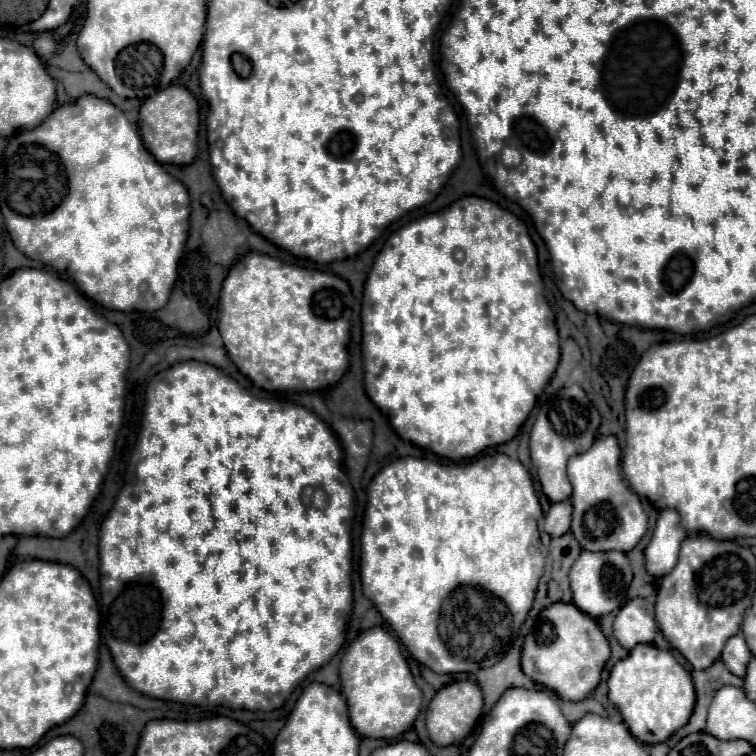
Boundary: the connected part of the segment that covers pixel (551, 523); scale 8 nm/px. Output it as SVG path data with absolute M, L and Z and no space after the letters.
M569 500L551 504L551 508L543 520L543 530L549 536L563 536L571 528L571 512L573 512L573 506Z

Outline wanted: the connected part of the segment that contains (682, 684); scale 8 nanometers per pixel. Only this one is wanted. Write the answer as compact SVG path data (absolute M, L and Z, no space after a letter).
M639 644L637 648L633 648L633 652L629 652L627 658L619 660L613 666L607 684L609 684L609 700L619 708L631 734L643 744L665 742L673 732L677 732L681 726L689 722L695 706L695 688L693 688L691 674L673 658L671 652L659 650L653 644Z

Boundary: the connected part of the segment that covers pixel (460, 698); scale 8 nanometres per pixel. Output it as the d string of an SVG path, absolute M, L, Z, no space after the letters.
M461 680L461 682L453 682L453 684L441 688L427 708L429 738L437 746L449 746L449 744L461 742L473 730L477 718L481 716L481 710L483 710L483 694L475 682Z

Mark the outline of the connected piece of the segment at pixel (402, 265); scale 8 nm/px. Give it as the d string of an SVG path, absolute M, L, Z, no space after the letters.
M463 196L448 208L414 220L395 234L389 236L385 248L373 262L373 268L365 282L363 294L363 362L365 362L365 390L367 396L379 406L379 410L387 416L393 430L418 447L430 450L449 458L453 462L472 459L481 450L497 444L509 442L527 414L533 410L537 396L543 392L547 382L559 362L559 334L555 328L555 318L549 308L549 302L543 294L543 281L538 270L537 252L533 241L527 234L525 224L507 210L499 208L491 200L477 196Z

